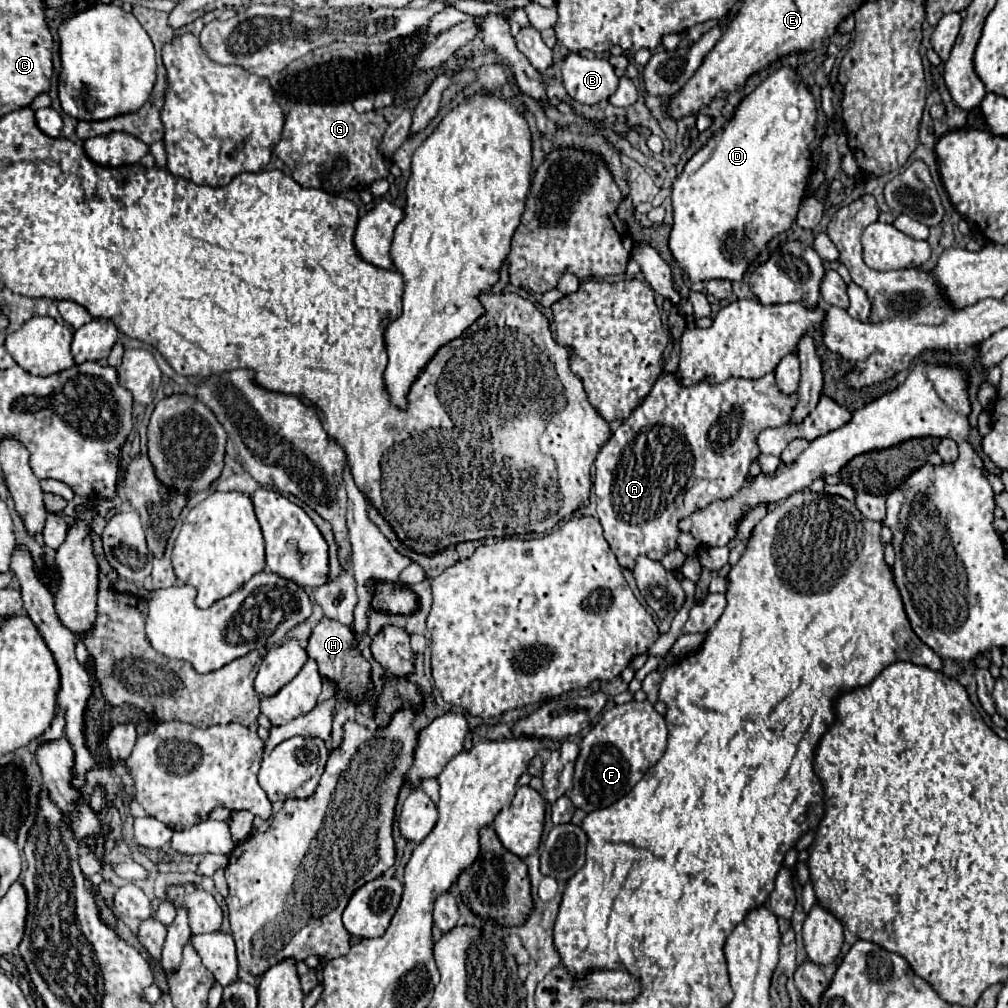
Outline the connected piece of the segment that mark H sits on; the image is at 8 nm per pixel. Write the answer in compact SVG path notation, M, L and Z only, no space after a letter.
M321 619L321 623L315 627L309 645L307 645L307 655L317 663L321 677L329 679L335 689L343 689L345 697L349 701L363 701L367 693L373 691L373 681L371 681L371 663L359 653L355 635L351 633L351 627L341 625L339 621L331 619Z

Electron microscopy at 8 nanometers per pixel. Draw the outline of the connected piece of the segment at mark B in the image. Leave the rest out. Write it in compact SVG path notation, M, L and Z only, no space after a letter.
M569 53L563 61L563 85L571 99L593 105L607 101L617 91L619 77L615 75L613 65L601 57L581 57Z

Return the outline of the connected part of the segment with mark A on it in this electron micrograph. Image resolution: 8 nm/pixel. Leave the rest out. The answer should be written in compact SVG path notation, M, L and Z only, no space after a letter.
M663 373L643 405L611 433L595 459L597 515L619 565L633 569L637 555L661 561L663 555L677 549L679 519L739 491L745 485L751 459L759 455L757 435L767 427L787 425L795 405L797 395L781 393L774 373L761 379L731 377L723 383L699 381L691 387L685 387L675 373Z

